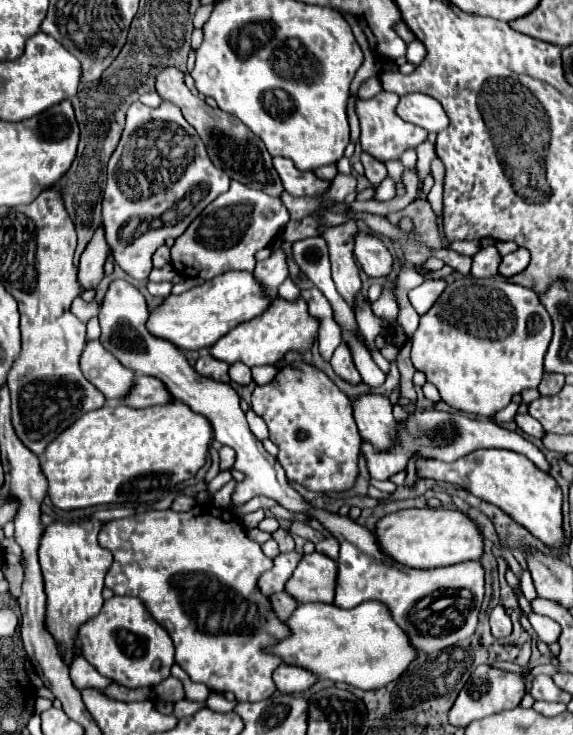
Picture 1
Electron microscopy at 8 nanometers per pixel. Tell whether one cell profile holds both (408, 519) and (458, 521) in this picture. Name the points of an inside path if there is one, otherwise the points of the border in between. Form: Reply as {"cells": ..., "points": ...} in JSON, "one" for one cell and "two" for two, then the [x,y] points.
{"cells":"one","points":[[431,528]]}

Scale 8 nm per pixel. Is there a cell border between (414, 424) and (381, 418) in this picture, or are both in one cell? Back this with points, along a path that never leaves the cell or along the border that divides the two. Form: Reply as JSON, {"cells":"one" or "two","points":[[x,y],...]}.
{"cells":"two","points":[[363,439],[369,440],[377,449],[388,449],[393,442],[393,431],[395,431],[396,420]]}

